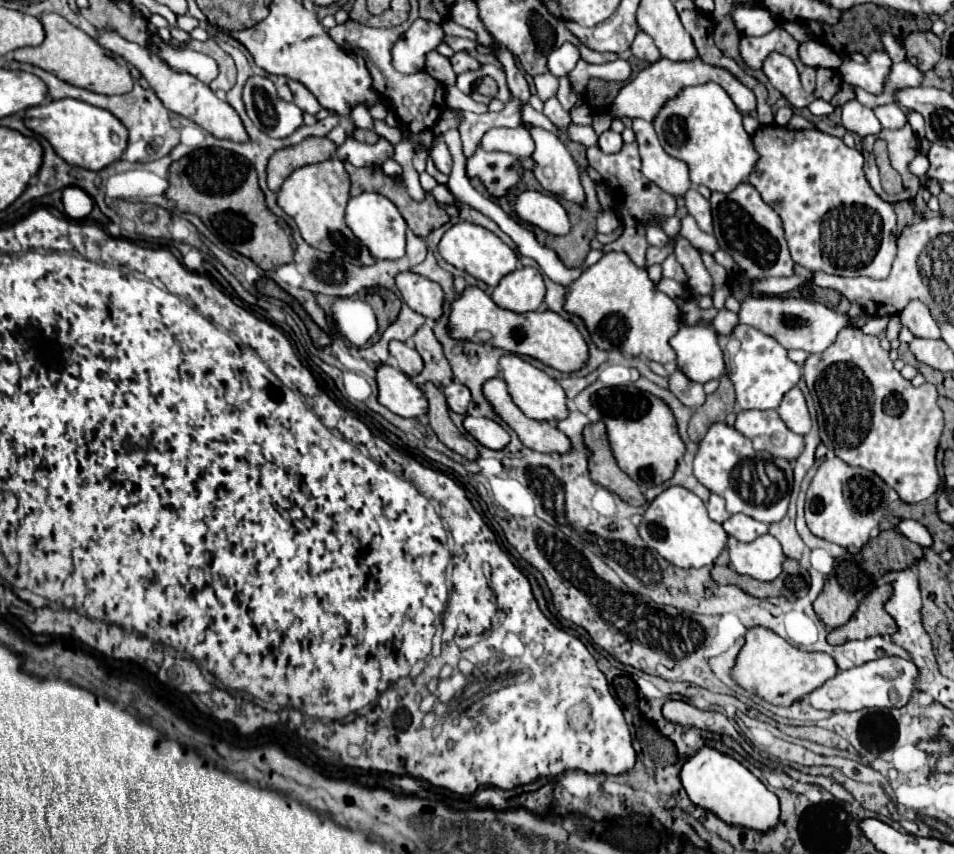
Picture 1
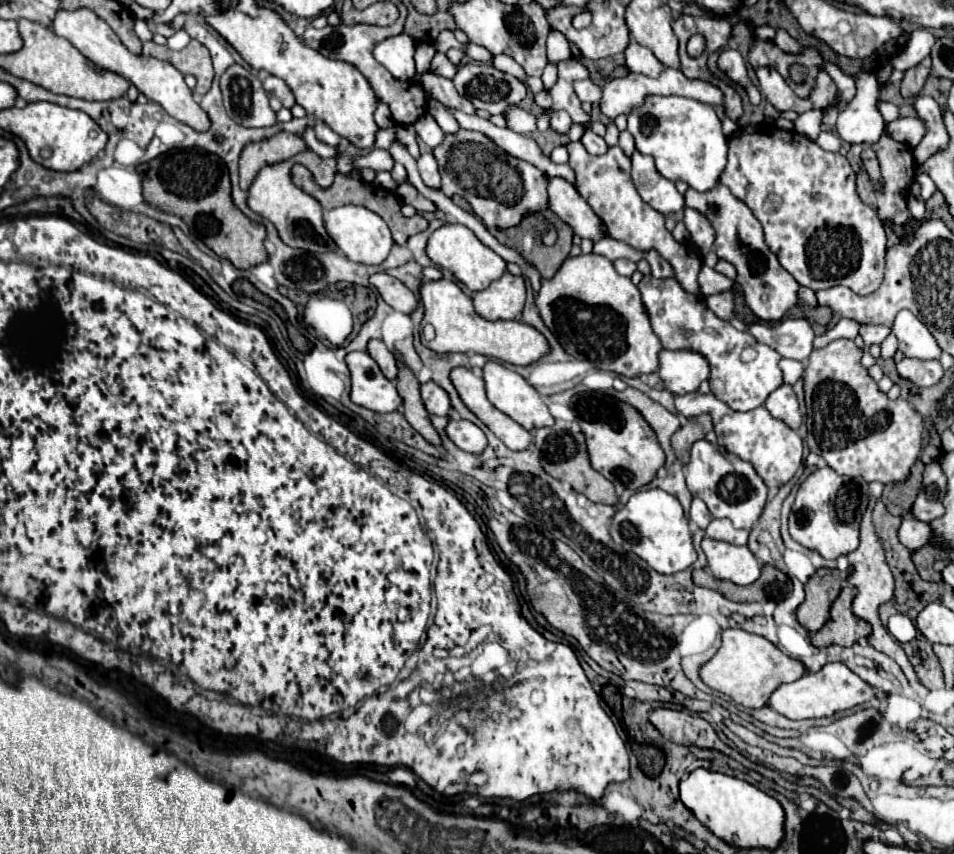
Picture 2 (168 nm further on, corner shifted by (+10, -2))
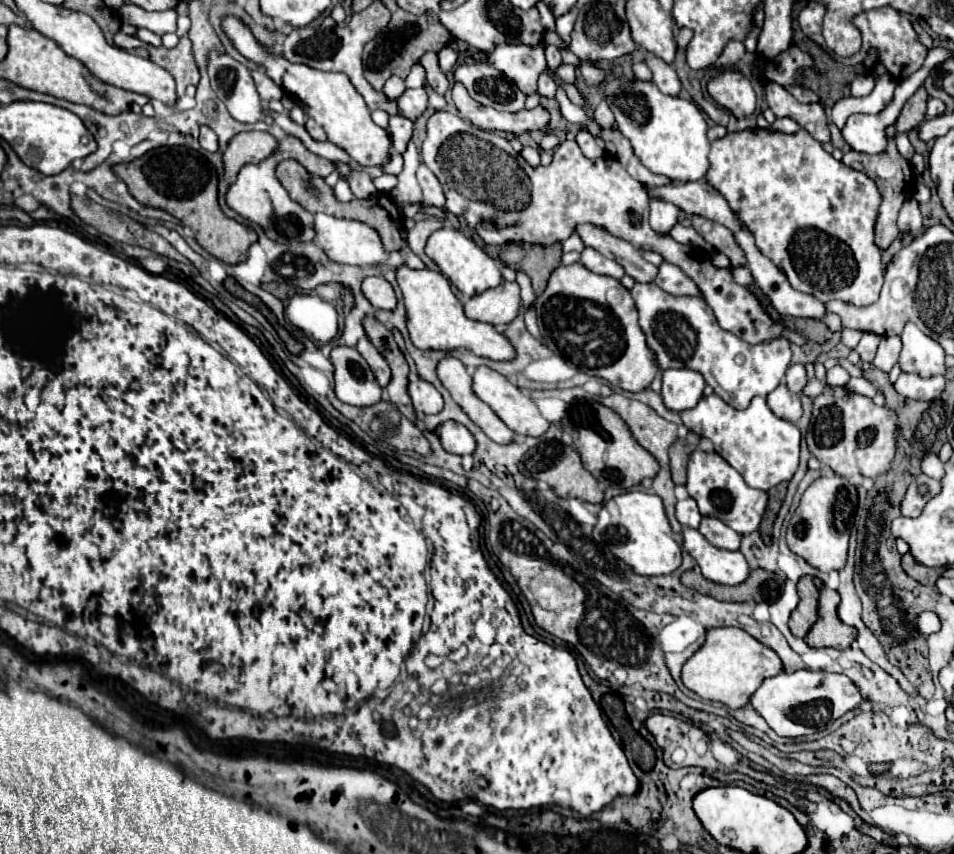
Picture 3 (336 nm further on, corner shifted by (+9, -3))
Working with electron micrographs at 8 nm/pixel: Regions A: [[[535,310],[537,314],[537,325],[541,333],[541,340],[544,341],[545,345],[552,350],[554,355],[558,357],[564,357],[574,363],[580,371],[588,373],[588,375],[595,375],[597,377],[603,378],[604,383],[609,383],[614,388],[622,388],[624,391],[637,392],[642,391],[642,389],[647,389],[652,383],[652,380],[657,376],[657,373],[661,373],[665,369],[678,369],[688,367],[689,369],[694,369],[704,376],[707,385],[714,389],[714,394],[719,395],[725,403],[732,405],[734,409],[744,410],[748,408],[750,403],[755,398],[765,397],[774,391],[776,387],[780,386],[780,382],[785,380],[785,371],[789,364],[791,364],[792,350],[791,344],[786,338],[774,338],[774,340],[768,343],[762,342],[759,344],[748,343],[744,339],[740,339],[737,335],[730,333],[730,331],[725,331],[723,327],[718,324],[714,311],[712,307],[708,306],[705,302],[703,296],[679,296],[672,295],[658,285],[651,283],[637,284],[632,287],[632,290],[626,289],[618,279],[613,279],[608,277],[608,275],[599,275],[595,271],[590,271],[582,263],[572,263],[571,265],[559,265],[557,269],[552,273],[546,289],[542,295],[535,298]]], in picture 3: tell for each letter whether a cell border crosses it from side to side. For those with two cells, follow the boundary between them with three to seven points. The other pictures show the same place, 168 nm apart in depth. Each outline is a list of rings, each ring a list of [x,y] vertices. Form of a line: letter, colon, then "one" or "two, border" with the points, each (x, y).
A: two, border (630, 290), (639, 326), (643, 330), (647, 345), (656, 357), (660, 372)

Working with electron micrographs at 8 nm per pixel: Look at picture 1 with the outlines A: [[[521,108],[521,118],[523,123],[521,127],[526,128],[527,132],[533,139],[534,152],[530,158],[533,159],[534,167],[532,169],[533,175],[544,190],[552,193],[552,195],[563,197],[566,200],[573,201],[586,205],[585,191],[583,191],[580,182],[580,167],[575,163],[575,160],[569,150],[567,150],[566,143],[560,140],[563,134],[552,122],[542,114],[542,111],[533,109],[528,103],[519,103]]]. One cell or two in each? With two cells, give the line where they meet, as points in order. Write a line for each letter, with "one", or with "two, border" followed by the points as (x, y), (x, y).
A: two, border (523, 122), (544, 127), (559, 137)

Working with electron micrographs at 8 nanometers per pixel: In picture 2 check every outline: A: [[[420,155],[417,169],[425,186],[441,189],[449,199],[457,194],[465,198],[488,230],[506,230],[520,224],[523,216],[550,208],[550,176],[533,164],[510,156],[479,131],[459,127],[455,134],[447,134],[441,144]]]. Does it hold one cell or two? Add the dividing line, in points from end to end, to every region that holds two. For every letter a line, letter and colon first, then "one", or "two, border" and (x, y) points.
A: two, border (430, 151), (438, 166), (441, 179), (440, 188)

